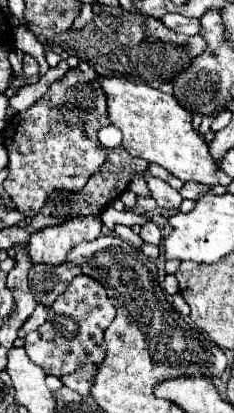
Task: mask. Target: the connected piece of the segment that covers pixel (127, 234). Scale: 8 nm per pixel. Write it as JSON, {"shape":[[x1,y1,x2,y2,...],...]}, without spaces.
{"shape":[[118,225,118,227,114,229,114,233,116,233,120,239,124,239,124,241,136,245,136,247,142,247,142,239,140,239,140,235,136,235,130,227,126,227,126,225]]}

